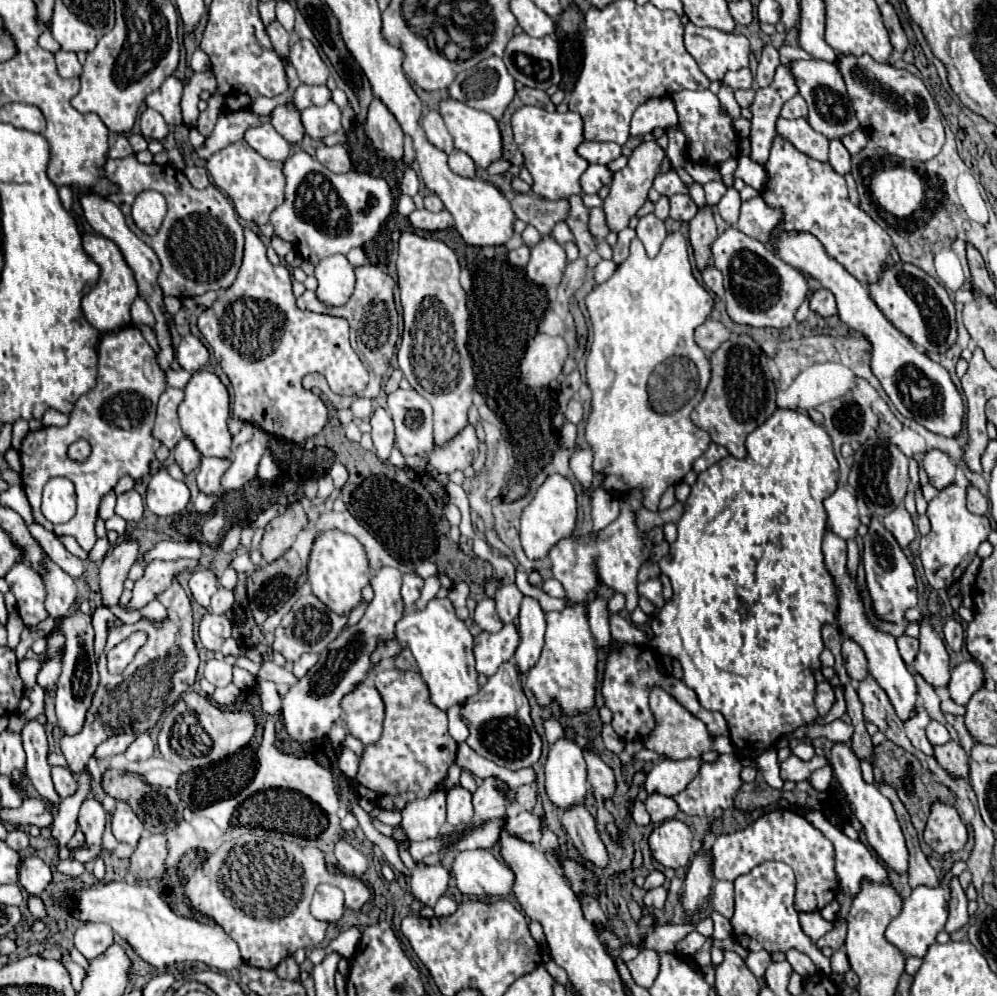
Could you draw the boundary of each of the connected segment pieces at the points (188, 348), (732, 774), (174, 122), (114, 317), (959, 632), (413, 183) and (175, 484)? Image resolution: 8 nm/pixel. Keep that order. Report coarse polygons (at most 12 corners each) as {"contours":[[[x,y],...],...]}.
{"contours":[[[186,334],[176,350],[184,370],[196,372],[208,362],[206,346]],[[734,754],[702,764],[674,796],[688,816],[726,810],[742,786]],[[170,76],[146,96],[168,126],[182,124],[182,82]],[[84,234],[100,266],[82,312],[98,332],[122,330],[138,286],[120,248]],[[946,620],[944,640],[954,652],[960,652],[964,628],[960,620]],[[406,170],[400,190],[406,196],[418,194],[418,178],[414,170]],[[166,468],[150,480],[144,500],[156,516],[188,506],[190,490]]]}

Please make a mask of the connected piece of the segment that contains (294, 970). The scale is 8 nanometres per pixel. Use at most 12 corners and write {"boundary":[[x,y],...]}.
{"boundary":[[294,958],[276,966],[282,980],[298,980],[300,970]]}

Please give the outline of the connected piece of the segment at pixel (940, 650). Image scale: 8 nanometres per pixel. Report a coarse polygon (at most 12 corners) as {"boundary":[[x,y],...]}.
{"boundary":[[922,620],[914,670],[936,690],[950,682],[948,652]]}

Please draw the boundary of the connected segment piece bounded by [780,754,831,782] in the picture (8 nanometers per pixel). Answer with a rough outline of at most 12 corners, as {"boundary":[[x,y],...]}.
{"boundary":[[792,754],[780,764],[780,778],[802,782],[816,768],[831,763],[825,756],[815,755],[802,762]]}

